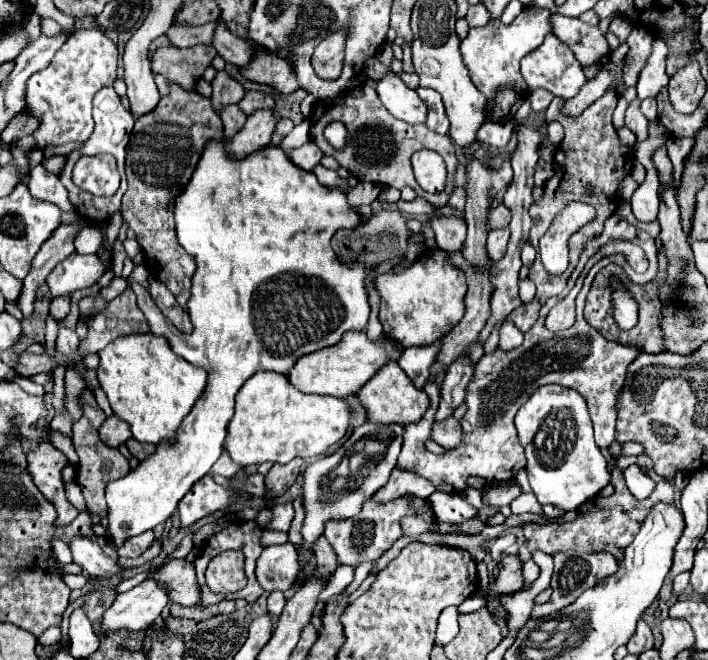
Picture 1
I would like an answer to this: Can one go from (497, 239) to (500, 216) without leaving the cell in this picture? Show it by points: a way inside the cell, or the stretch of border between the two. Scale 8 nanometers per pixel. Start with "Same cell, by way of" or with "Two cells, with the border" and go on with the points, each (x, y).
Two cells, with the border (489, 229), (497, 230), (500, 228), (508, 227)

